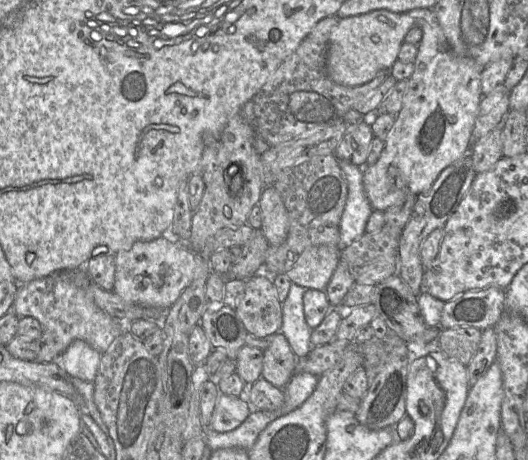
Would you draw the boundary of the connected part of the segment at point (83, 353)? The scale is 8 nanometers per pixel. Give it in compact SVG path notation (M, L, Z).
M83 340L73 341L62 354L59 363L70 377L88 382L96 378L102 353Z

